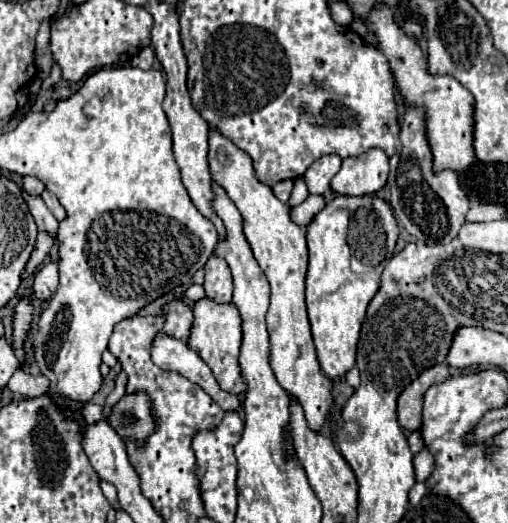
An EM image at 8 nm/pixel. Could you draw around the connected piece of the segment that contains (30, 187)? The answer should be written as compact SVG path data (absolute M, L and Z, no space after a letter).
M26 177L26 179L24 179L24 191L26 191L28 195L38 197L38 195L42 195L42 191L44 191L44 183L42 183L40 179L36 179L36 177Z

